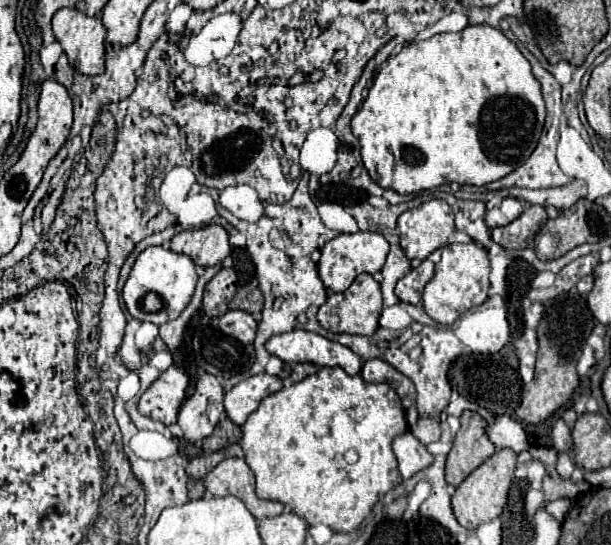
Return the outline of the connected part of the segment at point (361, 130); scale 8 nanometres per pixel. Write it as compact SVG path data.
M466 26L462 32L446 32L446 34L438 34L438 36L432 36L428 40L422 40L422 42L404 44L398 54L392 54L386 60L386 64L380 68L380 72L376 74L368 98L362 102L362 106L354 114L352 132L360 140L362 162L366 166L370 178L384 190L390 188L398 194L414 194L414 192L432 190L432 188L438 188L438 186L450 184L450 182L484 186L484 184L490 184L494 180L500 180L500 178L508 176L518 166L522 166L522 162L526 162L526 158L534 152L534 148L538 144L538 138L542 134L544 114L546 114L544 112L544 100L542 100L542 94L540 94L538 80L534 78L534 74L530 70L530 64L522 56L522 52L518 50L518 46L512 40L508 40L498 28Z

